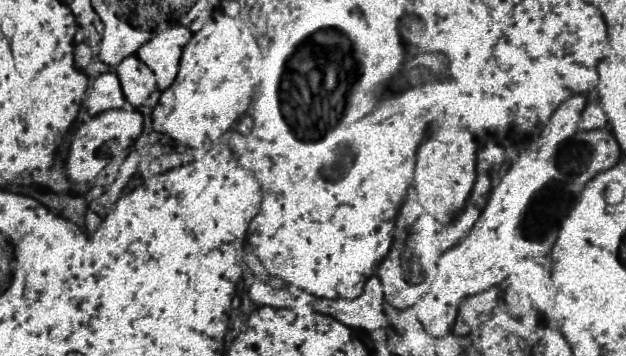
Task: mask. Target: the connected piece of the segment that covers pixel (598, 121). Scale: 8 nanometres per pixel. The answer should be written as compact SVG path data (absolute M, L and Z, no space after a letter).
M590 100L582 114L580 114L580 128L586 130L586 128L602 128L606 124L606 114L604 110L598 106L596 100Z

